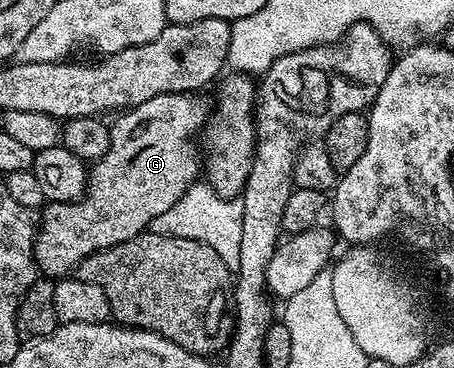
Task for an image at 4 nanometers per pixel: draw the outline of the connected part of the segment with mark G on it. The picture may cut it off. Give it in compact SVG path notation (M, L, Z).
M160 93L143 103L133 106L132 109L122 112L118 116L121 118L109 125L109 146L98 161L92 162L91 168L88 170L87 192L75 201L54 201L46 204L40 210L37 236L33 239L33 258L37 260L38 270L46 278L60 279L70 276L76 270L77 265L83 263L83 259L87 259L93 253L98 253L99 250L106 249L107 247L115 247L119 243L127 243L127 239L135 239L139 234L148 230L151 219L156 219L159 215L163 215L163 211L167 211L167 207L173 207L180 197L194 185L198 180L199 174L202 172L203 161L199 156L198 146L197 149L193 146L193 133L200 134L202 132L203 126L207 121L207 116L211 111L210 106L208 104L204 105L197 97L200 96L187 93Z

